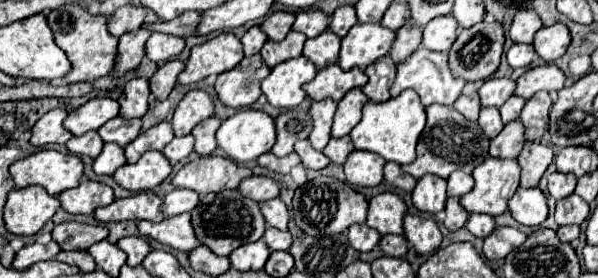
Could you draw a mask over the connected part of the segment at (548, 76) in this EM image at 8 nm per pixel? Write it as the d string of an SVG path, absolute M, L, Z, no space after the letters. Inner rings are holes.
M557 65L533 67L517 79L515 95L531 99L539 91L559 91L565 85L565 79L565 73Z

